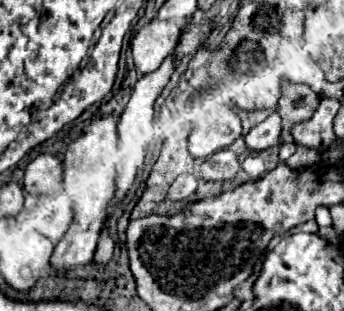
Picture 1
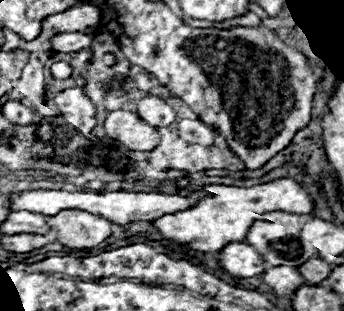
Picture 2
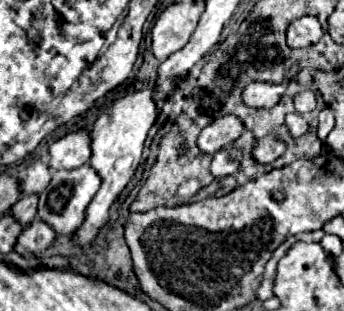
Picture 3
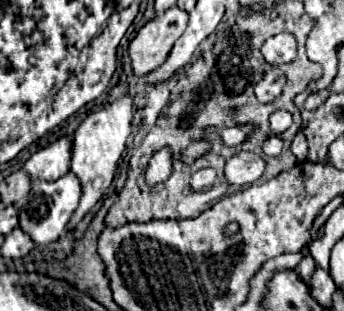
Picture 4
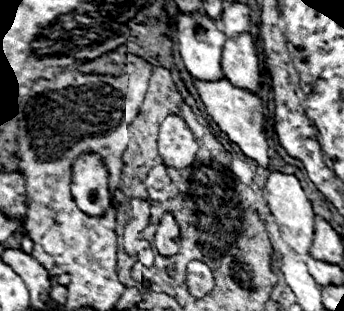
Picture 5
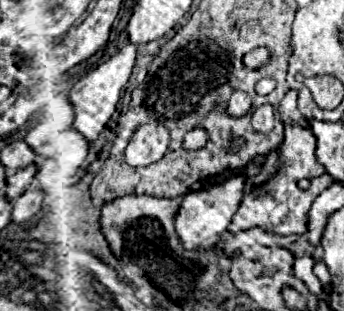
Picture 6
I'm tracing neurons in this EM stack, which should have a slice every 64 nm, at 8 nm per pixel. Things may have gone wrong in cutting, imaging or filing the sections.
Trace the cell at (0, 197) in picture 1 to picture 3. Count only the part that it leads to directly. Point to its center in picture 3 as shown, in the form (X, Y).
(38, 177)

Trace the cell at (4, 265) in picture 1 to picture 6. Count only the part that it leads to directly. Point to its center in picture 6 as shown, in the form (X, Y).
(24, 209)

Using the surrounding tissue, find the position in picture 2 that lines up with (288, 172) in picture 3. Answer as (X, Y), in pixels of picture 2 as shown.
(131, 53)

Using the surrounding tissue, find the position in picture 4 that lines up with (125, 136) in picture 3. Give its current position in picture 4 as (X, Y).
(102, 153)

